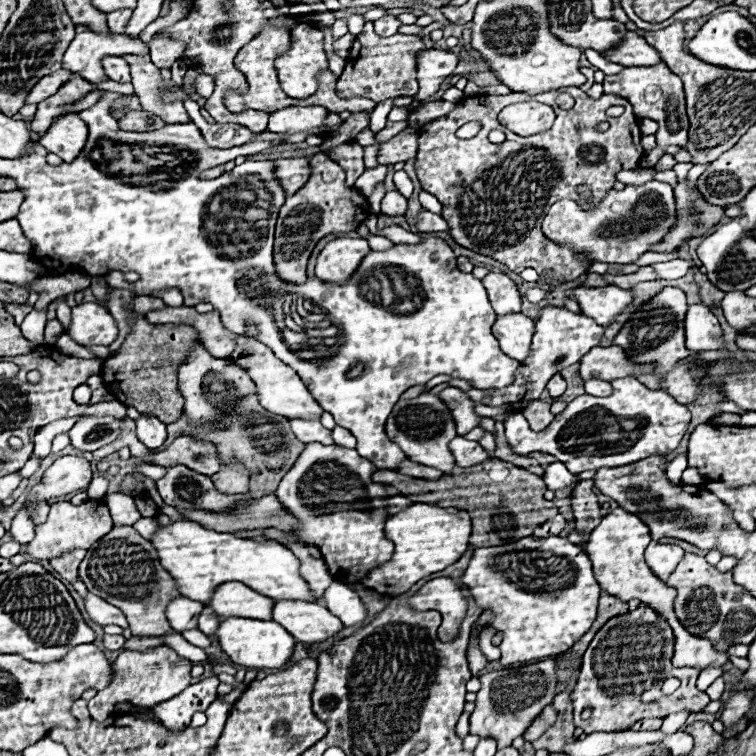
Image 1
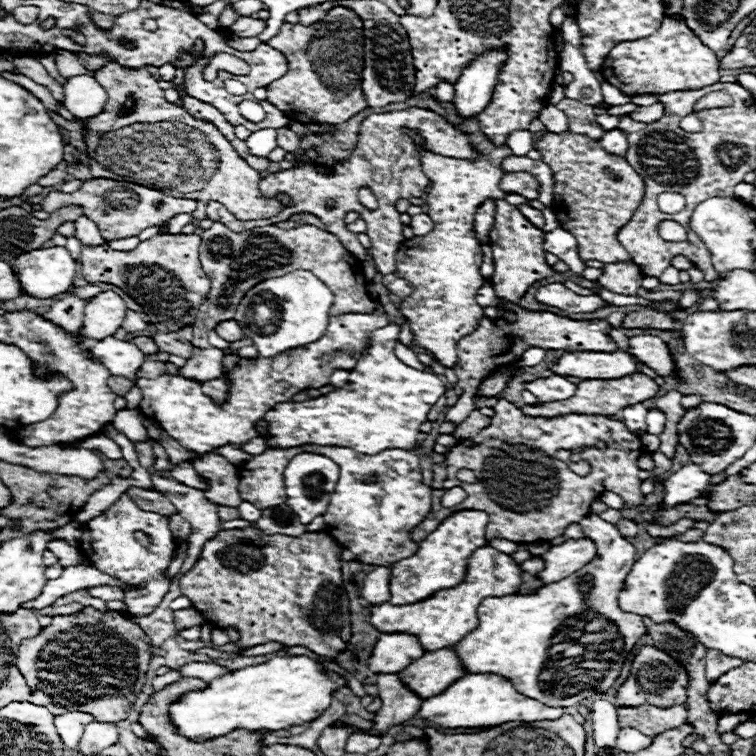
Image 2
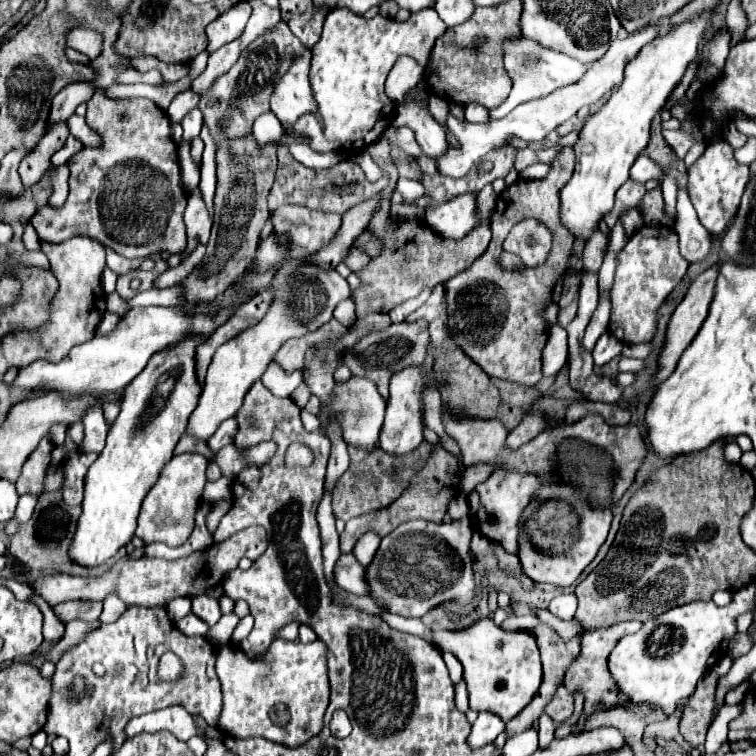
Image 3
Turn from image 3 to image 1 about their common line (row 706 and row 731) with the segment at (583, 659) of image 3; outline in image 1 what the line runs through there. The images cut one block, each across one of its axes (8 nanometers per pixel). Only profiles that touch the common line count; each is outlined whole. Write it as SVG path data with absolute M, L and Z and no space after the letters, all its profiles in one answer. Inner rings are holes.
M644 604L634 612L606 622L590 642L582 658L578 682L570 694L574 704L574 724L580 726L584 734L616 732L630 728L640 718L664 718L672 712L680 712L682 708L700 712L710 702L710 698L694 686L698 670L674 668L672 652L674 634L668 622L660 620L656 612ZM668 674L678 678L682 684L674 694L666 696L660 692L660 686ZM586 704L590 704L594 712L588 720L582 720L580 714Z

